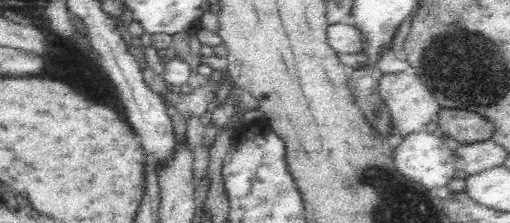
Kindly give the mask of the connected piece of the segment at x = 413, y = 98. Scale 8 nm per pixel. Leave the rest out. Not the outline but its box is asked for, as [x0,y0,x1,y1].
[378,71,440,137]

